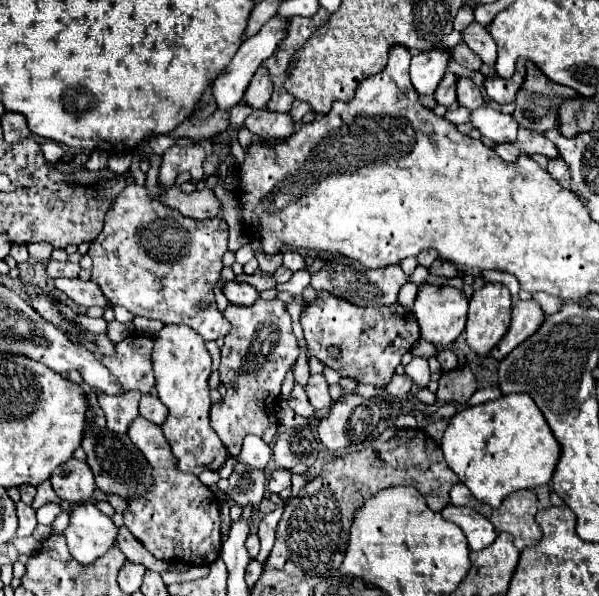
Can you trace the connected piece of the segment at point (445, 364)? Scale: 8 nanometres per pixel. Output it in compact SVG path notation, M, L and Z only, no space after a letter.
M438 350L438 354L436 354L436 360L440 362L440 366L442 366L442 370L444 370L444 372L456 370L458 356L456 356L452 350Z

